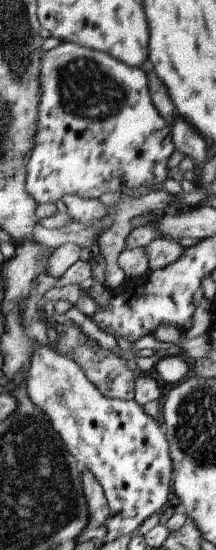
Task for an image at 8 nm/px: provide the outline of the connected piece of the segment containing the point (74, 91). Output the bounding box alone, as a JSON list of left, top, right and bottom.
[26,41,176,205]

